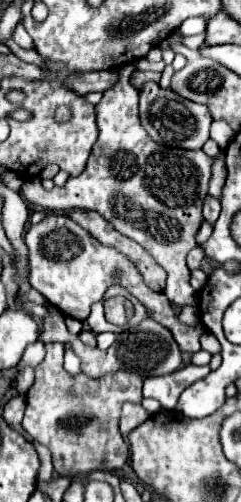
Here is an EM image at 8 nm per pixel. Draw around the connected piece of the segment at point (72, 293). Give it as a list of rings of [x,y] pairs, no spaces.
[[[51,212],[39,224],[29,226],[25,234],[25,242],[29,246],[29,264],[31,264],[29,282],[31,286],[39,294],[43,294],[49,304],[53,304],[55,308],[63,308],[59,312],[63,312],[65,316],[71,316],[81,322],[87,320],[91,304],[99,302],[109,286],[119,284],[145,306],[149,318],[163,324],[173,334],[175,342],[179,344],[183,352],[193,354],[201,348],[199,338],[205,332],[203,326],[195,326],[195,328],[183,326],[177,320],[177,314],[173,306],[169,304],[167,296],[157,294],[151,288],[147,288],[141,272],[127,256],[121,256],[121,252],[111,246],[103,246],[99,240],[89,236],[89,232],[85,232],[77,222],[69,220],[67,214]]]

